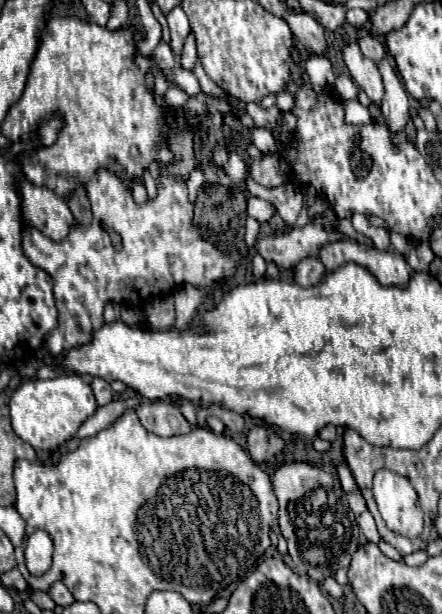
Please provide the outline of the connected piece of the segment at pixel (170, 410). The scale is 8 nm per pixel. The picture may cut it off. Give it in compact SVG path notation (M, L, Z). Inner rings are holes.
M144 401L136 409L136 415L146 431L160 437L184 435L192 431L192 425L184 419L182 411L170 401Z

